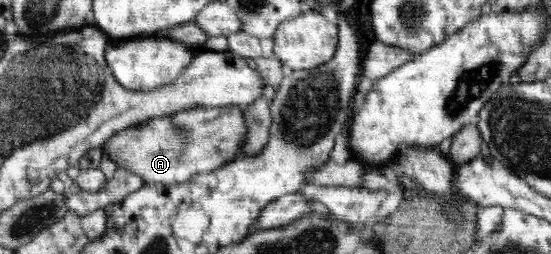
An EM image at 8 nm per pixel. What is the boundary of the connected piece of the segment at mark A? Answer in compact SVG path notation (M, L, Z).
M230 105L213 109L181 110L169 116L161 116L145 120L141 124L119 130L111 136L101 148L110 152L110 158L121 167L143 179L143 184L176 185L189 180L199 173L208 173L235 160L241 155L240 148L244 138L248 137L247 120L244 120L242 106Z

